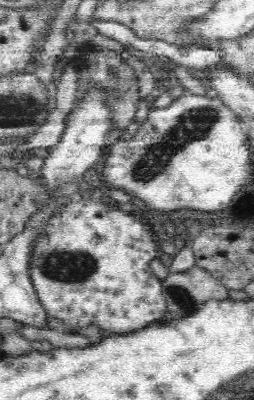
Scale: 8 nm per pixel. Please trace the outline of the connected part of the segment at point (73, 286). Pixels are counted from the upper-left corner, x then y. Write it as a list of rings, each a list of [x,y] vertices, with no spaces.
[[[98,195],[88,199],[75,198],[58,206],[45,221],[41,230],[35,235],[31,243],[31,252],[29,253],[30,269],[28,269],[28,273],[31,275],[31,283],[34,284],[36,295],[47,315],[56,319],[63,319],[65,323],[69,323],[69,327],[74,332],[77,332],[78,329],[90,327],[90,325],[96,325],[101,332],[126,333],[126,329],[138,329],[138,325],[150,325],[150,321],[164,320],[168,313],[167,303],[163,294],[162,280],[156,277],[150,271],[150,267],[148,267],[148,263],[156,257],[156,247],[154,247],[155,243],[152,241],[152,234],[144,231],[142,224],[144,223],[140,223],[138,219],[122,213],[122,209],[118,209],[116,205],[109,203],[108,199],[102,201]]]

